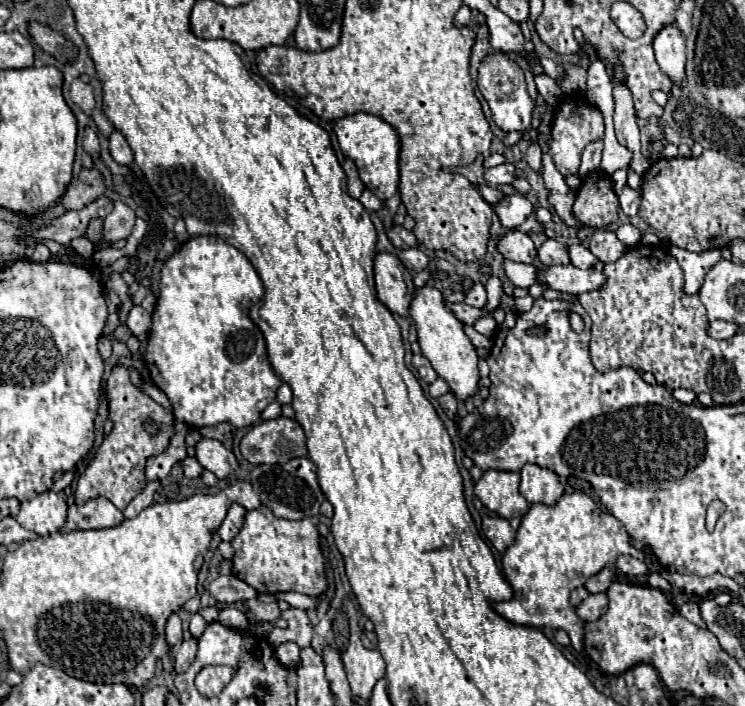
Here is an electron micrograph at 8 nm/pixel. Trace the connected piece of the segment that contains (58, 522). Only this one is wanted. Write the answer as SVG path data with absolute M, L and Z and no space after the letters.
M46 490L36 498L22 502L18 514L14 516L26 530L32 530L40 536L58 532L66 520L66 500L60 492Z

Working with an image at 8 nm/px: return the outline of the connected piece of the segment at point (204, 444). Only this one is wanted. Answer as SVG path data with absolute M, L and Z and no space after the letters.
M202 438L202 440L196 444L194 450L196 450L198 462L200 462L206 470L214 472L218 478L226 478L226 476L232 474L234 468L238 466L238 464L236 464L236 456L234 456L230 450L226 450L226 448L222 446L222 442L218 442L218 440L206 440L206 438Z

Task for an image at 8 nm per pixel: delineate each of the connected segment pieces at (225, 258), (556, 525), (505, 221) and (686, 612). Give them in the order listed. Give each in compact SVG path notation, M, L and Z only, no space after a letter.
M216 236L190 238L186 244L180 246L180 250L176 250L166 260L166 264L162 266L162 272L160 272L160 296L158 296L156 308L152 312L152 330L150 330L150 338L148 338L148 346L146 346L146 364L152 372L150 374L152 382L170 398L176 422L186 422L192 428L200 428L200 426L208 426L208 424L220 424L220 422L228 422L234 428L246 428L246 426L252 426L254 422L258 422L262 410L270 402L276 400L276 390L280 386L280 378L276 376L276 372L272 370L272 364L268 362L264 336L262 336L260 328L250 320L250 314L248 314L254 300L260 300L262 294L264 294L264 286L262 286L262 280L260 280L258 272L254 270L254 266L248 262L248 258L242 252L238 252L234 246L230 246L222 238L216 238Z
M584 492L564 494L554 506L532 504L522 516L514 544L502 556L502 572L514 596L502 604L492 604L492 608L518 626L562 628L568 632L574 650L582 650L584 622L568 604L568 596L604 566L614 564L630 546L630 536L622 522L602 512Z
M522 194L506 196L504 200L500 200L496 204L496 214L498 214L502 226L508 228L508 230L520 226L532 212L534 212L532 202Z
M690 600L690 602L686 602L684 606L680 606L680 610L678 610L686 620L690 620L692 624L696 624L696 626L700 626L700 628L706 628L706 624L704 624L704 620L702 620L702 616L700 616L700 610L698 610L698 604L694 602L694 600Z

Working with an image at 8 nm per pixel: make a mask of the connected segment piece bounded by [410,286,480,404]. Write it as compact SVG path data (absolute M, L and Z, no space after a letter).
M424 286L416 290L416 296L410 304L410 316L418 328L418 344L422 354L430 360L436 374L446 380L450 392L458 398L458 402L466 402L480 390L480 372L478 372L478 354L472 342L466 338L462 330L462 322L454 318L454 314L446 308L440 292L436 288Z

